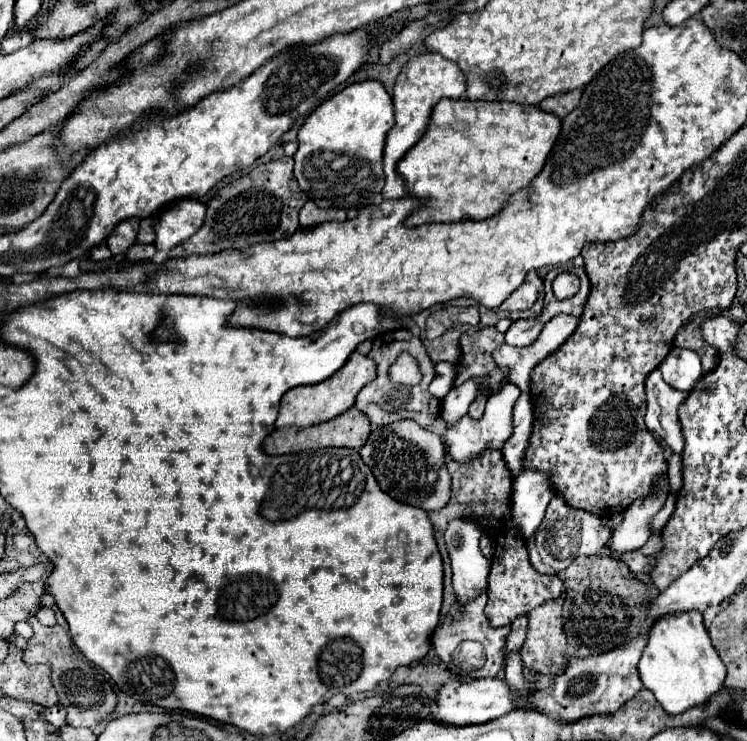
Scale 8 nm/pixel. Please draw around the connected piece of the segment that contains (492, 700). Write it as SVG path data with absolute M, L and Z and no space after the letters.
M487 677L487 679L475 679L475 681L459 681L451 679L447 681L437 697L437 709L433 711L435 721L439 723L451 723L451 725L471 725L471 723L487 723L491 719L499 719L515 709L513 693L505 679L499 677Z

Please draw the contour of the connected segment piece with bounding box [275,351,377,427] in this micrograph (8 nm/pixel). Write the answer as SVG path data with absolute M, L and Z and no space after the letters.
M355 351L349 357L349 361L329 379L315 383L315 385L299 385L299 387L289 389L281 397L281 409L279 409L275 427L289 427L289 425L309 427L309 425L323 423L323 421L329 421L329 419L341 415L343 411L347 411L355 405L357 393L375 377L377 377L377 363L369 355L361 355L359 351Z

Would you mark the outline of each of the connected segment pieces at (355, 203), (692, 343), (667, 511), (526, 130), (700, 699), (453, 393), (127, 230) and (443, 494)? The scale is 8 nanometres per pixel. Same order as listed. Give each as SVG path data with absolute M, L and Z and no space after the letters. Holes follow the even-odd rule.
M361 81L335 93L331 99L321 103L299 129L299 149L295 159L295 177L309 199L319 207L331 209L357 209L373 205L385 185L383 175L383 147L385 135L393 127L393 99L379 81Z
M685 325L685 327L681 327L679 333L675 335L675 345L677 347L691 349L697 355L705 355L703 357L705 367L711 367L713 369L717 365L717 351L701 341L701 337L699 337L699 325ZM707 355L711 355L711 359Z
M669 495L669 497L667 497L667 503L665 503L665 507L663 507L663 511L655 517L651 529L653 529L653 531L661 531L661 529L665 527L665 523L669 521L673 509L675 509L675 495Z
M443 99L433 109L431 123L423 139L419 139L419 143L413 149L409 149L397 165L397 171L407 181L409 193L423 201L423 207L407 219L407 227L417 227L425 223L459 223L469 219L491 219L505 207L507 199L513 193L529 187L531 181L539 175L559 137L559 131L561 119L549 111L539 109L537 105L527 107L509 101Z
M683 611L655 619L647 633L639 675L667 713L683 713L693 705L707 703L709 697L723 687L725 665L711 645L703 615L699 611Z
M467 381L461 387L453 387L447 393L447 397L441 401L441 419L445 421L445 425L447 427L457 425L459 417L467 415L467 409L477 395L479 395L477 381Z
M127 219L115 227L115 231L107 237L107 247L113 255L123 255L129 251L129 247L137 239L137 229L139 229L139 219Z
M411 419L373 427L361 449L361 457L371 467L379 487L401 503L433 511L445 507L451 499L451 475L445 467L445 443L437 433L423 429Z

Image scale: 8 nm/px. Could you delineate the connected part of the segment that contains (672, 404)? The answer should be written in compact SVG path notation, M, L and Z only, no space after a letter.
M659 369L647 375L645 391L647 391L647 413L645 413L647 429L655 437L665 441L673 453L681 453L685 441L677 409L687 399L689 393L675 391L673 387L669 387L663 381Z

